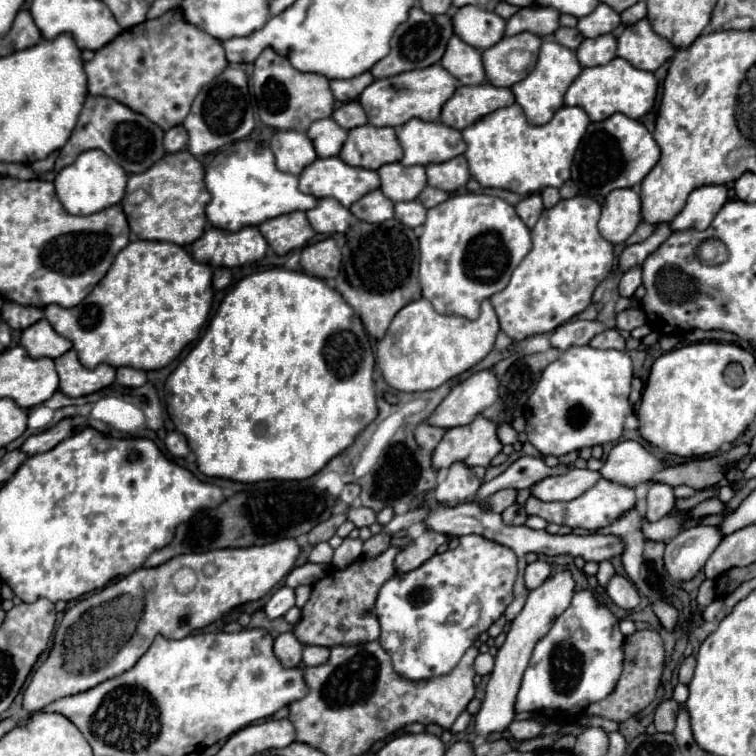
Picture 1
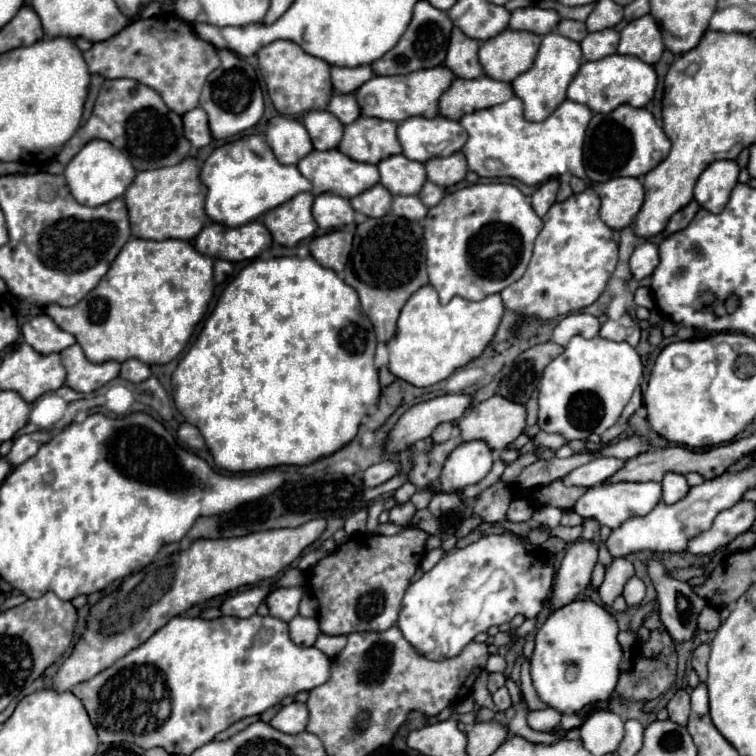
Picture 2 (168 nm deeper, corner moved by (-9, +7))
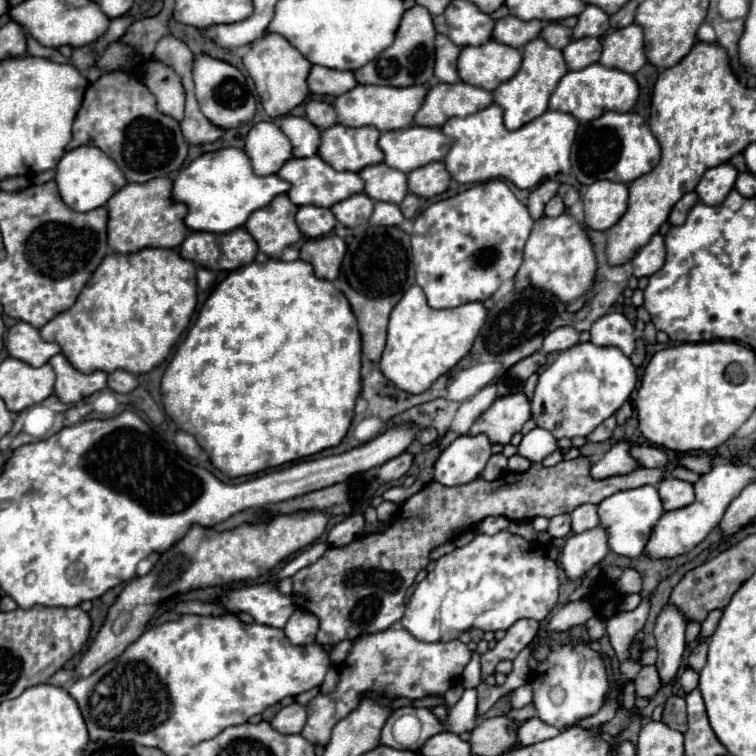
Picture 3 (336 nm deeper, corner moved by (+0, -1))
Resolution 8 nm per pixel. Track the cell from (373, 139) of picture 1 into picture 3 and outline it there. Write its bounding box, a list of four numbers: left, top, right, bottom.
[319,124,383,172]

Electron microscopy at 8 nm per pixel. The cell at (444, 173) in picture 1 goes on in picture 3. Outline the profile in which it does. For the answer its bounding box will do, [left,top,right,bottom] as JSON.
[407,162,451,198]

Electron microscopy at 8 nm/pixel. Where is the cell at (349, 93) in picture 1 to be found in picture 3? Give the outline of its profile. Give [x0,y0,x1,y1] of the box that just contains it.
[307,66,357,98]

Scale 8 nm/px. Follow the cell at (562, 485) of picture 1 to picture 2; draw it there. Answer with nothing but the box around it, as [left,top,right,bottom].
[562,458,624,486]

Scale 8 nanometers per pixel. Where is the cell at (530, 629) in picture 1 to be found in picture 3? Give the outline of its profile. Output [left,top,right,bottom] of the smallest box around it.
[559,526,609,582]

